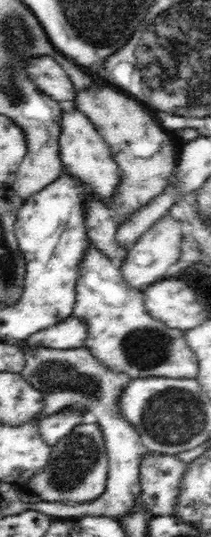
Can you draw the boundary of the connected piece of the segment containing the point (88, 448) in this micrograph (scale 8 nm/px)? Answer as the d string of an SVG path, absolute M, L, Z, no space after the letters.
M96 423L78 424L51 446L50 460L44 471L30 477L26 491L19 491L22 502L57 502L82 504L96 500L106 490L107 452L102 431Z

